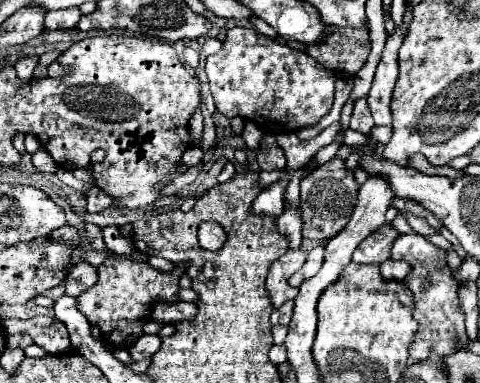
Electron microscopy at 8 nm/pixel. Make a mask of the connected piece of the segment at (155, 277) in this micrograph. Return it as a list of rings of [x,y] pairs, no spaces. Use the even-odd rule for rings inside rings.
[[[109,258],[97,270],[87,262],[77,262],[67,274],[65,288],[69,296],[75,296],[75,298],[79,296],[77,308],[91,325],[100,327],[103,340],[109,346],[131,348],[135,340],[143,336],[143,322],[151,320],[155,304],[179,302],[179,294],[177,294],[179,278],[185,272],[187,272],[187,262],[175,264],[175,268],[169,272],[159,272],[149,264],[121,260],[121,258]],[[97,272],[99,272],[99,280],[97,280]]]

